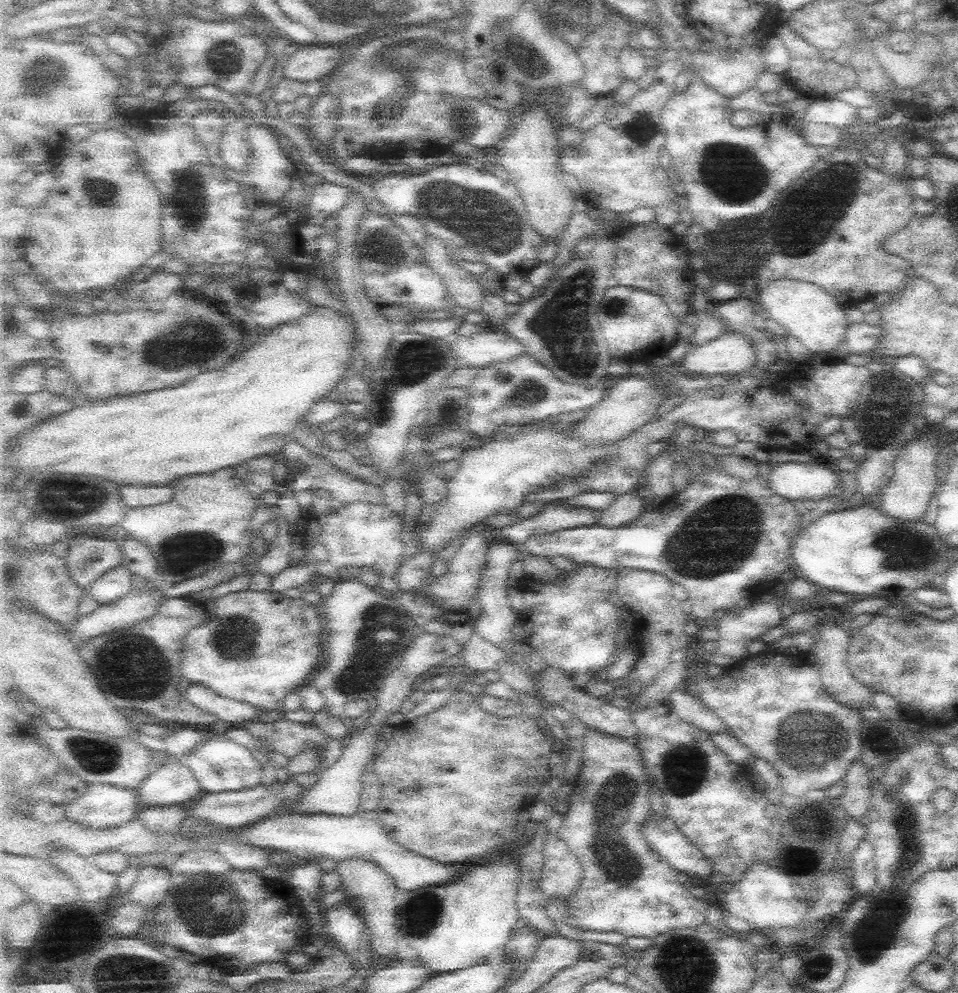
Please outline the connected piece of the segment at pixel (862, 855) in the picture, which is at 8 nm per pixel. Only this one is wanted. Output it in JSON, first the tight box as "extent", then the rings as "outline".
{"extent":[852,838,877,894],"outline":[[[866,838],[852,856],[853,886],[858,894],[867,894],[877,885],[875,848]]]}

